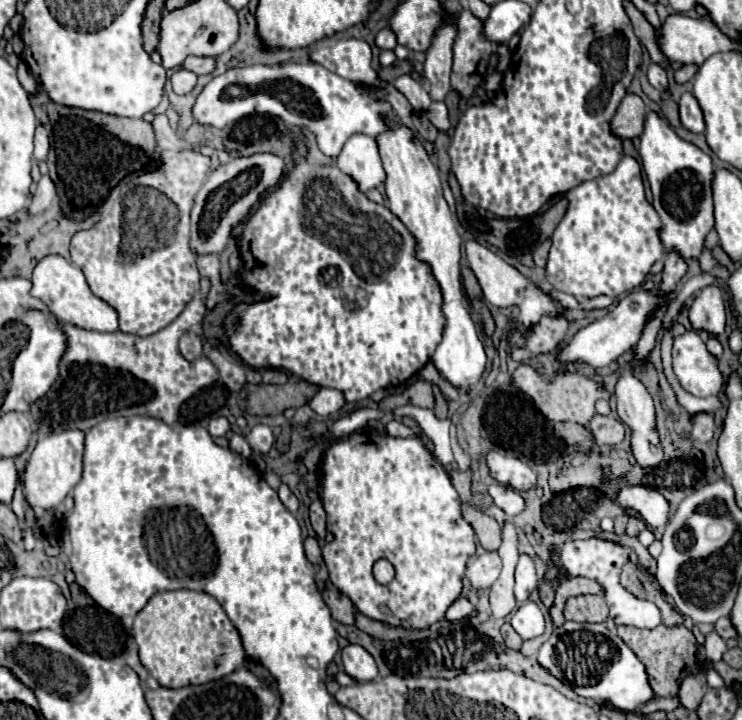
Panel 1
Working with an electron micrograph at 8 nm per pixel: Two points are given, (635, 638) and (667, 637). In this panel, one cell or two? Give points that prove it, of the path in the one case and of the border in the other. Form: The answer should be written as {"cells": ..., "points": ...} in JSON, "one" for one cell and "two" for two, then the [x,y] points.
{"cells":"one","points":[[649,641]]}

